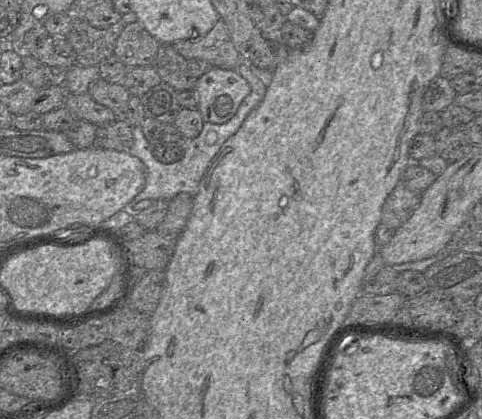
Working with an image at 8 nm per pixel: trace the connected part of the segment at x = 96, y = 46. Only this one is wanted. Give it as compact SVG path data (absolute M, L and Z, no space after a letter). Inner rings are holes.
M74 20L67 35L75 53L75 65L98 66L114 54L116 41L124 24L121 20L105 29L99 29L82 20Z

